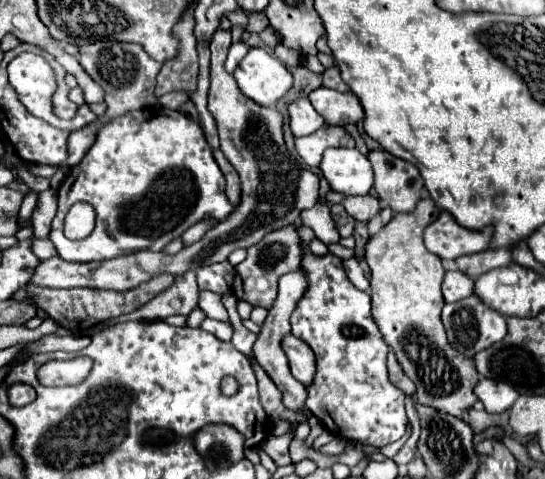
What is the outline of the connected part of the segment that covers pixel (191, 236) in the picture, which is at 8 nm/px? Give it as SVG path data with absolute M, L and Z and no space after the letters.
M206 218L204 222L198 222L196 226L192 226L192 230L188 230L188 232L182 234L182 242L184 242L184 246L190 246L190 244L198 242L198 240L200 240L212 226L214 226L212 218Z

